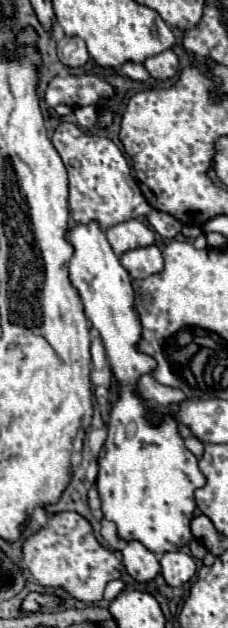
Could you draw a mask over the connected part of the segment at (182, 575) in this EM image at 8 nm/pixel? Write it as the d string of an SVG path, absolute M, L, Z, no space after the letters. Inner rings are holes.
M174 550L174 552L164 552L162 560L162 576L170 586L182 586L186 584L194 572L196 572L196 564L192 560L192 556L188 556L182 550Z

